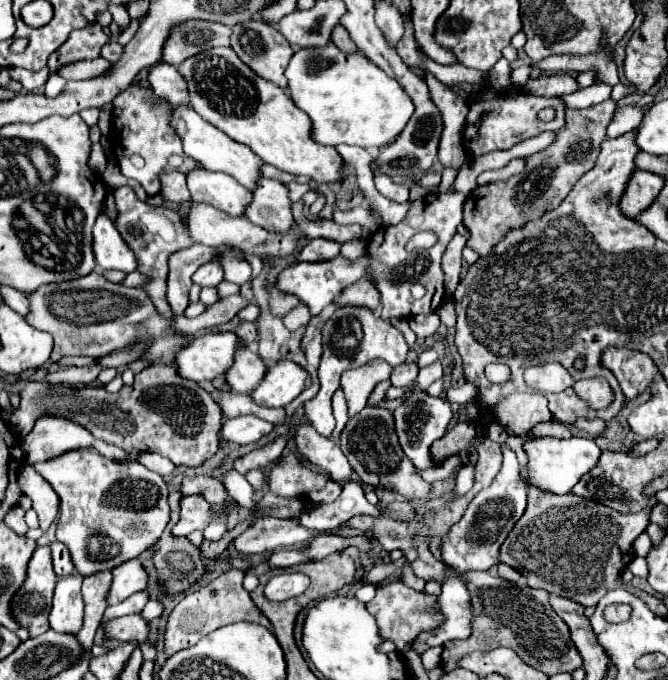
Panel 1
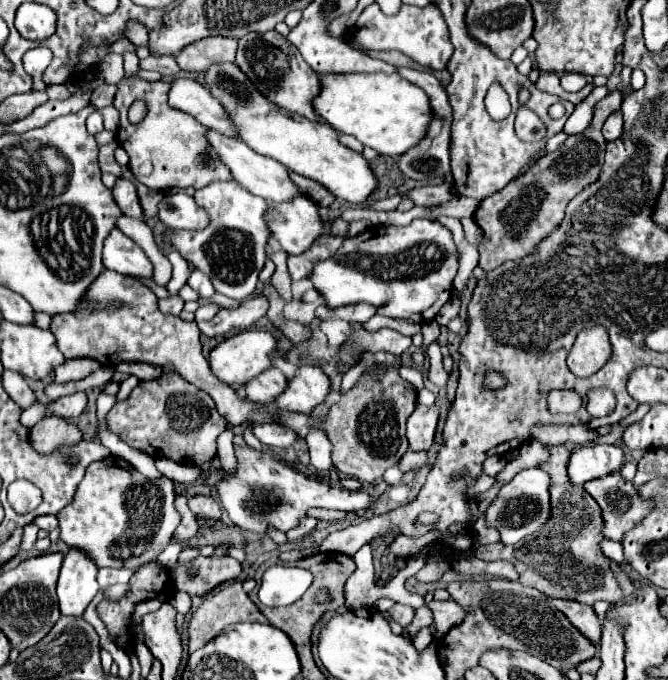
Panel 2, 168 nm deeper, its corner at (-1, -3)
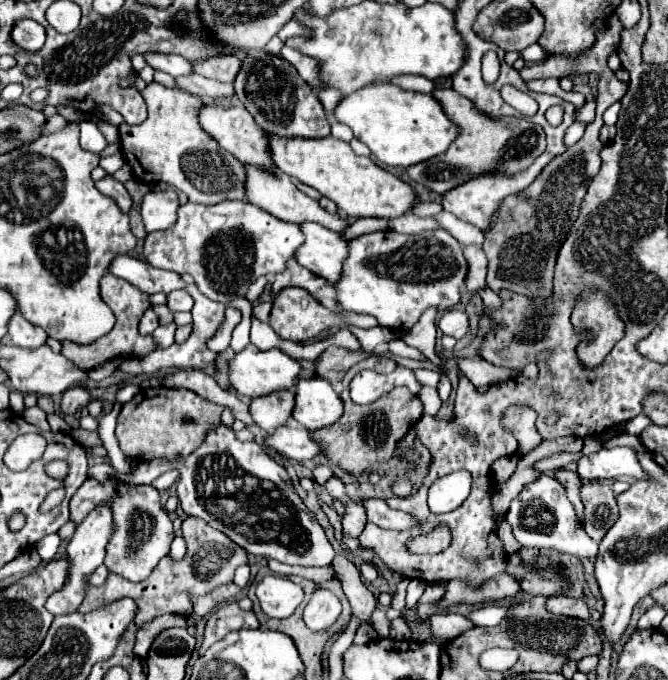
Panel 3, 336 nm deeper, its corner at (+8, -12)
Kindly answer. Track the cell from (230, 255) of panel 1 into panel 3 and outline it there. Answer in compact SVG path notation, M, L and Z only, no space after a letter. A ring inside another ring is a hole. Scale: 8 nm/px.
M226 200L214 206L184 204L178 224L168 232L150 232L144 240L144 258L154 268L188 272L198 290L216 302L232 302L246 296L250 284L260 276L284 270L296 248L304 242L298 224L282 222L246 200Z

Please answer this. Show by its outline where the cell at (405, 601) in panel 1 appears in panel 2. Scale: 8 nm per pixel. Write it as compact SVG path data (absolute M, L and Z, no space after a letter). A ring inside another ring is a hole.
M393 605L391 609L389 609L389 613L391 613L391 617L405 629L411 621L413 621L413 617L415 617L415 611L413 611L413 607L407 607L407 605Z

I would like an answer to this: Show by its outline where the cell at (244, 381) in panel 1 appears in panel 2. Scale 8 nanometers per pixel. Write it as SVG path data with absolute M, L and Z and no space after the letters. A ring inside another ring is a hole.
M271 367L263 371L257 379L249 381L245 385L245 393L249 401L259 405L269 405L269 403L275 403L277 395L281 395L285 387L287 387L287 377L277 367Z

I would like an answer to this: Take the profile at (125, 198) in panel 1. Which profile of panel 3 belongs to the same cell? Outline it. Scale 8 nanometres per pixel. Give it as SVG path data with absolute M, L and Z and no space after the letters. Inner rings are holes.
M106 176L106 178L102 178L100 182L96 182L96 188L98 188L104 196L110 196L110 198L118 204L118 208L120 208L124 214L128 214L128 210L130 210L130 206L132 206L132 200L130 200L130 196L128 196L128 192L126 192L126 188L124 188L122 182L114 180L112 176Z

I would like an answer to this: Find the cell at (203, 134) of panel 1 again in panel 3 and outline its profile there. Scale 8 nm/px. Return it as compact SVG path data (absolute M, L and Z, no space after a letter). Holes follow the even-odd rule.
M246 164L246 200L266 212L270 212L272 216L284 220L284 222L294 222L294 224L300 224L300 222L318 222L322 224L324 228L330 228L334 232L342 232L348 224L346 220L342 220L338 214L328 214L324 208L318 206L316 200L308 198L306 194L302 194L290 180L288 174L274 174L274 172L268 172L268 170L260 170L258 166L254 164Z

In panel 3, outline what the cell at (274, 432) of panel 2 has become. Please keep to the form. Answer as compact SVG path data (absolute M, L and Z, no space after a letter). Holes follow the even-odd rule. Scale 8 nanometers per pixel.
M296 424L282 426L274 434L268 434L264 438L264 446L292 460L306 460L320 454L316 442L310 438L310 430Z

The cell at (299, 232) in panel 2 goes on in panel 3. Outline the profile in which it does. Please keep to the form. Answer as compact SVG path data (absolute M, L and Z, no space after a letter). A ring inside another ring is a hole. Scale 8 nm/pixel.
M314 222L300 224L300 230L306 236L306 242L296 250L294 260L328 282L334 282L348 256L348 242L340 238L338 232L322 228Z

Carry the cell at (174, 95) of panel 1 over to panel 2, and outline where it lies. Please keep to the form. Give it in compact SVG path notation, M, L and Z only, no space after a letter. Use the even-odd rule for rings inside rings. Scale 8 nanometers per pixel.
M175 79L169 91L169 105L193 115L199 123L213 131L223 131L227 137L237 137L235 123L227 109L207 91L207 87L195 79Z

